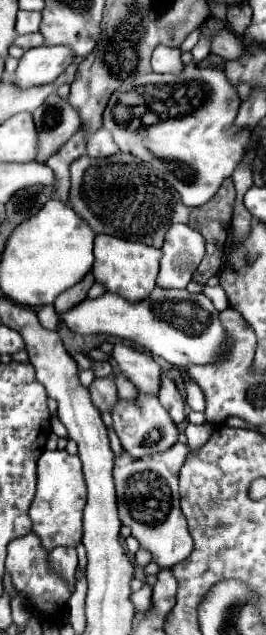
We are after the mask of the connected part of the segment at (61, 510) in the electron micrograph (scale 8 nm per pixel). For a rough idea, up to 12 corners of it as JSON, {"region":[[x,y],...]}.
{"region":[[67,451],[37,461],[29,509],[45,549],[83,535],[85,481]]}

